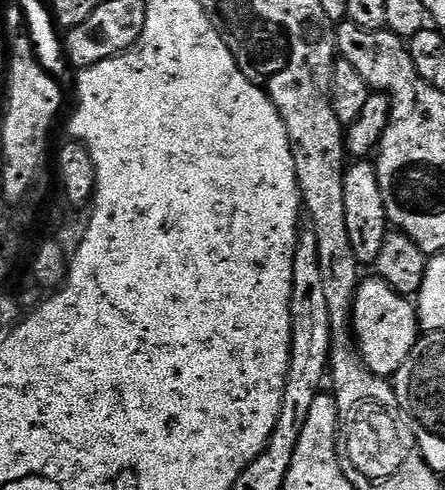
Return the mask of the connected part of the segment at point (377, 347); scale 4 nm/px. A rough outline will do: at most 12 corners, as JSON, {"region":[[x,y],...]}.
{"region":[[359,280],[352,332],[363,365],[393,378],[420,336],[415,302]]}

